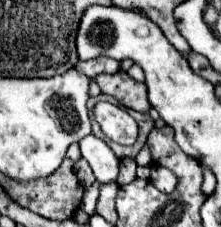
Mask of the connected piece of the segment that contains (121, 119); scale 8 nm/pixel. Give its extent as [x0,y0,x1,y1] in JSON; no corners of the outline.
[94,102,138,144]

